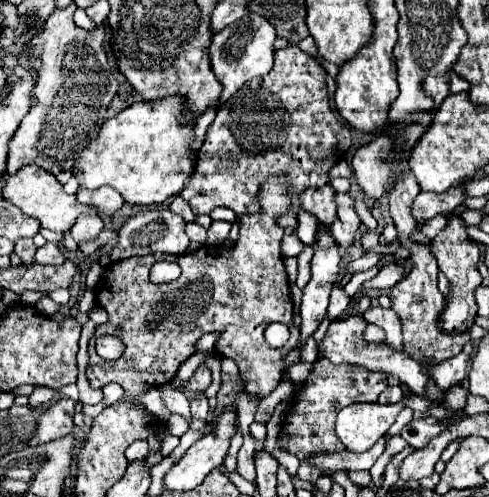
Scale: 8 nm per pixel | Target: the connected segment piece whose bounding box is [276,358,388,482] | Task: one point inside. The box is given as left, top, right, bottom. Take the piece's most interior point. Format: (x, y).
(309, 423)

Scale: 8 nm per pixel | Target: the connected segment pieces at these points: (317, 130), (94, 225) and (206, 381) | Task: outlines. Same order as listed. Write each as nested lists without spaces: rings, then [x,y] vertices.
[[[298,46],[276,52],[274,68],[262,78],[262,92],[272,94],[240,94],[238,90],[218,108],[214,122],[208,126],[194,174],[180,192],[194,214],[208,214],[216,206],[226,206],[236,214],[258,214],[258,186],[270,174],[286,174],[290,178],[290,210],[276,222],[282,228],[296,226],[298,194],[306,188],[324,186],[330,168],[352,146],[348,124],[330,110],[326,70]]]
[[[80,214],[76,224],[72,226],[72,236],[76,242],[94,240],[102,232],[102,228],[104,228],[104,224],[98,214]]]
[[[200,364],[196,368],[196,372],[192,374],[190,382],[186,384],[186,390],[190,392],[198,392],[198,394],[204,394],[204,390],[210,386],[212,382],[212,374],[210,374],[210,368],[206,364]]]

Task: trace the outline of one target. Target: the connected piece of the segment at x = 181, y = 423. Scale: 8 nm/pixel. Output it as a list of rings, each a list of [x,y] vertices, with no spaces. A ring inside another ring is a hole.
[[[177,414],[170,415],[166,426],[170,434],[178,437],[181,437],[189,429],[189,423],[185,418]]]

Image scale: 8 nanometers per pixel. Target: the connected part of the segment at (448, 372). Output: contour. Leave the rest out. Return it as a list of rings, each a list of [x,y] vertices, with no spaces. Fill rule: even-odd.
[[[458,354],[446,362],[440,362],[438,366],[432,368],[432,378],[440,388],[454,386],[454,382],[460,382],[468,374],[468,354]]]

